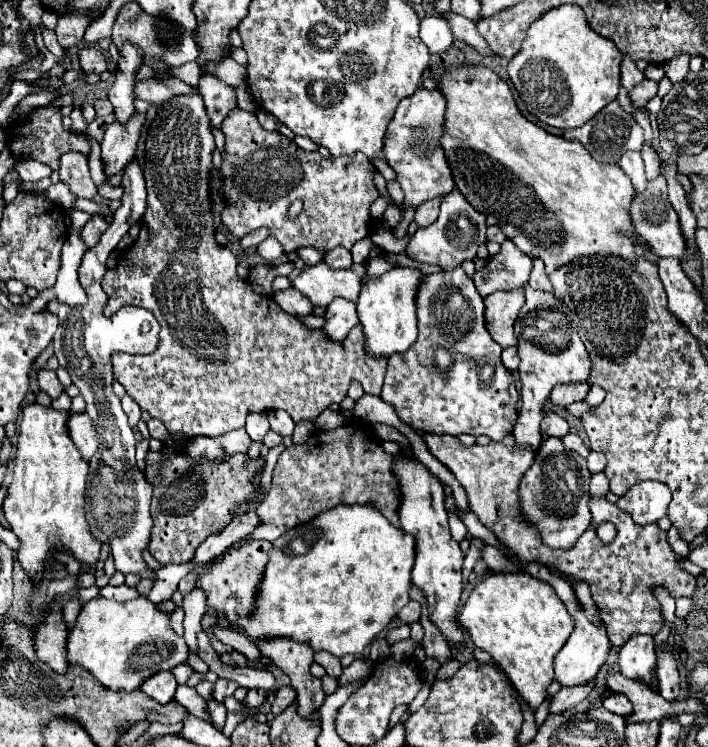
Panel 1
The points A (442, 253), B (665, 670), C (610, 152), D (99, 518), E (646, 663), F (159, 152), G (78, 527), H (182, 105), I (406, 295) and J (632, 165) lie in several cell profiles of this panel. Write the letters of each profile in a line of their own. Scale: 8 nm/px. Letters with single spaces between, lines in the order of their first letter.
A
B
C
D
E
F H
G
I
J

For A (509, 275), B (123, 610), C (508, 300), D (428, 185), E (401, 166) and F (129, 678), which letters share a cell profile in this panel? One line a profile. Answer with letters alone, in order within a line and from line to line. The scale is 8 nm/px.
A
B F
C
D E

